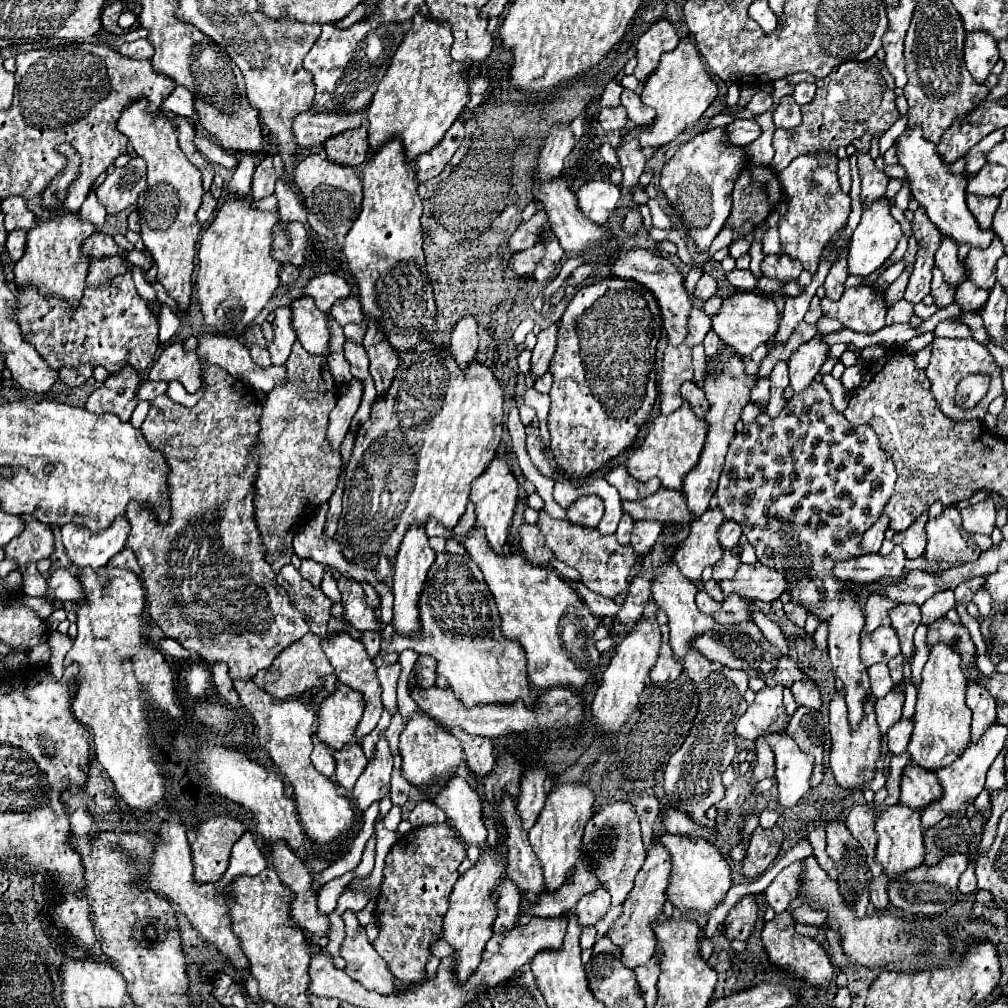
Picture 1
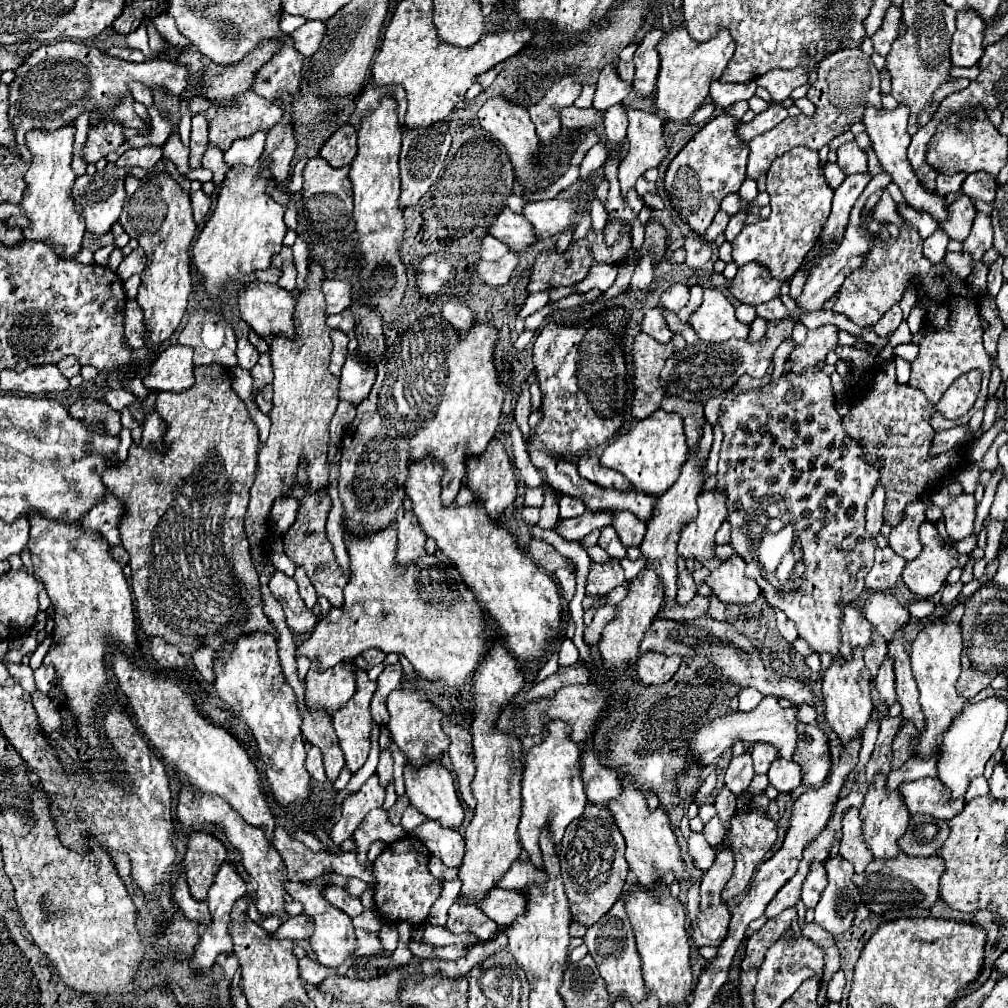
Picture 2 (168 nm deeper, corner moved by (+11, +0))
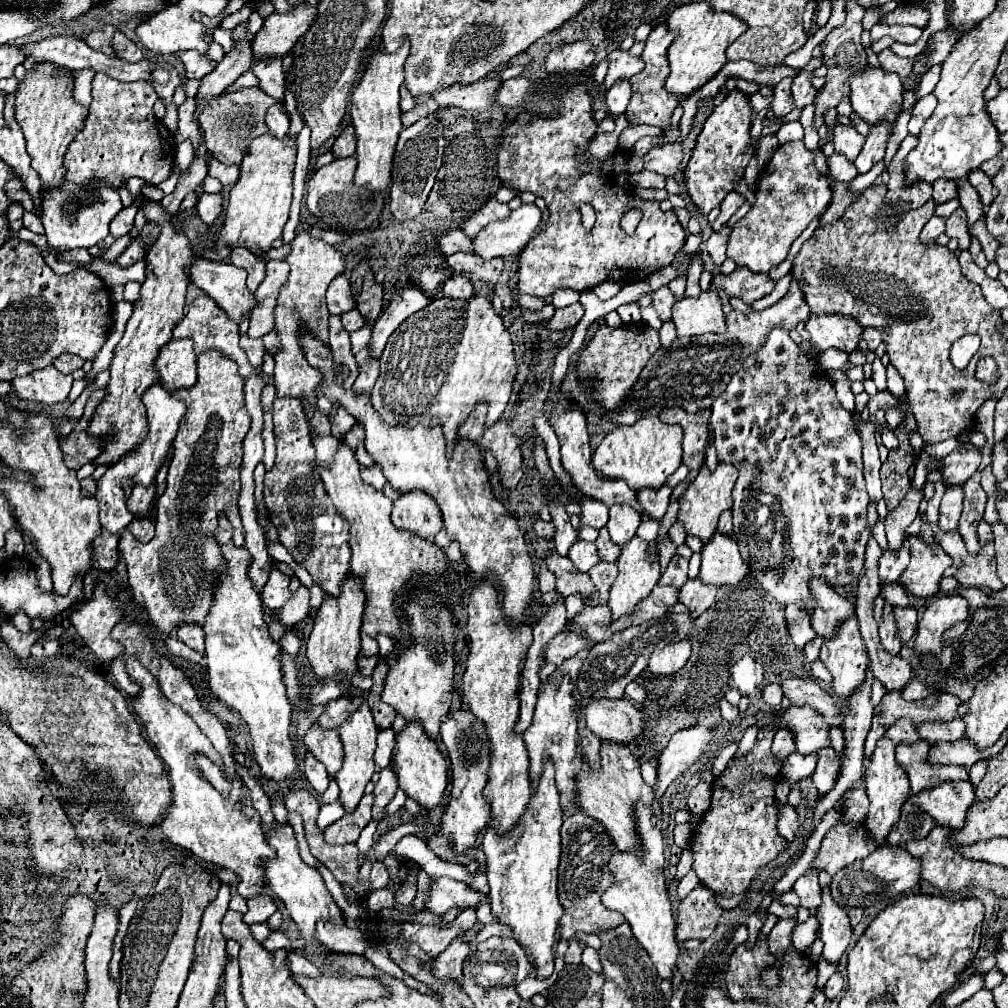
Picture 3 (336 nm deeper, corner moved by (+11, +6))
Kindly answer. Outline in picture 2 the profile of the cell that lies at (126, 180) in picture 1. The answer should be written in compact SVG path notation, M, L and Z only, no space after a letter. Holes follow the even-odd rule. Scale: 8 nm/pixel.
M108 162L108 166L102 172L96 174L84 174L74 184L74 200L78 200L78 214L86 220L86 230L102 236L112 230L112 226L118 222L118 216L122 212L124 202L124 176L126 170L118 168L114 162Z

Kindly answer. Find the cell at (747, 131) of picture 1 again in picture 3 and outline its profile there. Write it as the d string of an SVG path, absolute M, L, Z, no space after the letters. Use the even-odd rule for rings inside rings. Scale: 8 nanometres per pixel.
M788 76L780 84L776 84L776 88L774 88L774 116L776 118L782 118L794 110L794 100L792 100L792 92L790 92L792 80L794 78Z

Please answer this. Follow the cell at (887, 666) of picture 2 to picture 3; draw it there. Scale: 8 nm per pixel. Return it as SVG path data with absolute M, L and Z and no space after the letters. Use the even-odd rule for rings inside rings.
M886 602L884 604L884 620L878 626L878 630L880 630L882 646L886 648L886 652L890 652L894 656L894 654L900 652L900 638L898 638L898 634L894 630L894 618L890 618L890 614L892 614L892 604Z

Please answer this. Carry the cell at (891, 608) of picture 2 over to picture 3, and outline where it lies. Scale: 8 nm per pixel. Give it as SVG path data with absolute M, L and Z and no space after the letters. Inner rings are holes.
M896 606L894 608L894 618L896 618L896 628L898 628L900 640L908 642L914 636L914 630L916 630L916 608Z

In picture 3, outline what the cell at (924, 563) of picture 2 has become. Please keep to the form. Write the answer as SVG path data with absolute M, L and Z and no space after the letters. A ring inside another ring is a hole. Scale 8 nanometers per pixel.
M910 536L910 564L900 576L900 584L908 588L914 596L934 596L940 586L940 578L946 568L952 566L952 558L938 548L938 544L930 544L924 538Z

